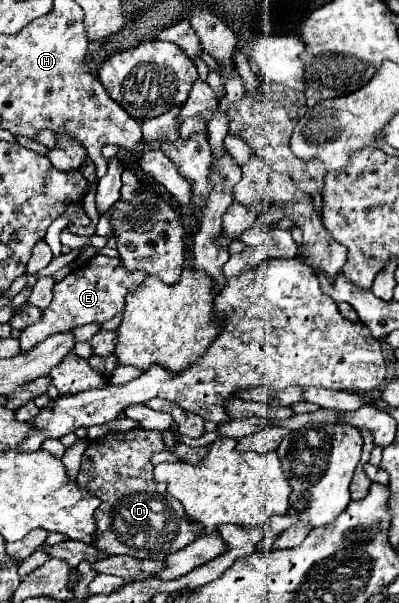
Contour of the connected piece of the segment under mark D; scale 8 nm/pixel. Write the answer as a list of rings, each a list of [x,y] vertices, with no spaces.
[[[130,430],[130,432],[108,432],[96,440],[88,442],[88,448],[82,456],[82,466],[78,472],[78,484],[88,488],[98,500],[100,506],[94,512],[96,524],[98,524],[98,536],[96,536],[96,548],[108,554],[128,554],[132,558],[154,558],[164,560],[168,554],[182,550],[190,542],[194,542],[202,532],[200,524],[192,524],[188,520],[182,504],[174,500],[164,484],[158,484],[152,476],[154,466],[150,464],[152,454],[166,450],[166,444],[162,442],[162,434],[156,430]]]

